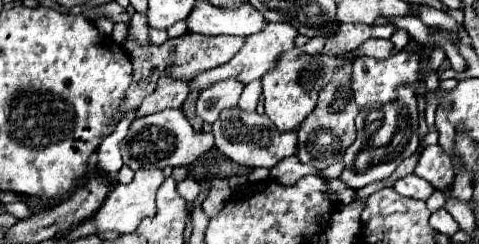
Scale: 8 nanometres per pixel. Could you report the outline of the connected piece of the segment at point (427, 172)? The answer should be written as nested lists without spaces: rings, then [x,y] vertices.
[[[439,144],[423,149],[414,174],[433,183],[433,187],[439,191],[449,191],[455,176],[452,160]]]

